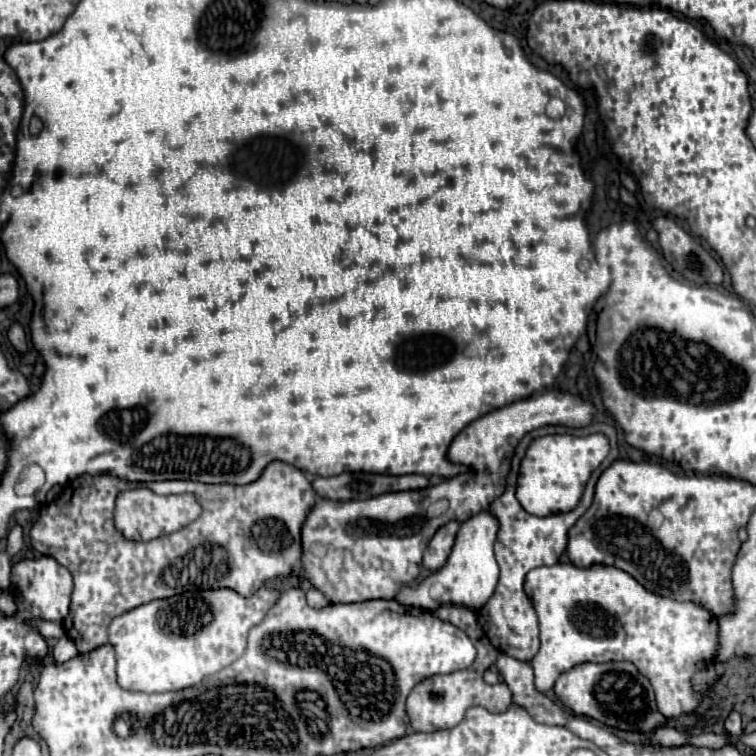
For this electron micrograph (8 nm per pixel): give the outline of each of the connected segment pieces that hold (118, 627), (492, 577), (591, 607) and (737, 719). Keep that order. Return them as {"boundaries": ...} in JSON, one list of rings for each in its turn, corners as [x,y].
{"boundaries":[[[[266,587],[258,589],[252,597],[240,597],[236,591],[230,589],[188,591],[168,599],[150,601],[124,615],[118,615],[110,623],[110,643],[116,649],[116,663],[118,663],[116,669],[118,685],[128,691],[144,691],[144,693],[180,691],[184,687],[198,685],[204,677],[218,673],[244,653],[250,627],[258,625],[264,619],[264,615],[276,603],[278,597],[280,597],[278,591]]],[[[480,511],[478,515],[472,515],[460,525],[460,531],[456,535],[456,543],[452,547],[452,553],[446,561],[446,565],[428,575],[424,581],[402,587],[396,593],[396,603],[406,605],[406,607],[420,607],[434,611],[446,603],[450,605],[462,605],[468,609],[480,609],[490,595],[494,593],[496,581],[498,581],[498,565],[494,559],[492,545],[496,541],[498,533],[498,519],[492,515],[492,511]]],[[[558,563],[558,565],[552,565],[552,567],[536,567],[536,569],[532,569],[532,571],[526,575],[524,589],[526,589],[528,597],[532,599],[534,609],[536,609],[536,613],[538,613],[538,621],[540,621],[540,641],[542,641],[542,645],[540,645],[538,655],[532,659],[534,685],[536,685],[538,691],[548,693],[548,691],[554,687],[556,679],[558,679],[562,673],[566,673],[566,671],[570,671],[572,667],[578,667],[578,665],[582,665],[582,663],[630,661],[630,663],[634,663],[634,665],[638,667],[640,673],[644,673],[644,675],[650,679],[650,683],[652,683],[652,687],[654,687],[654,693],[656,693],[658,709],[660,709],[660,713],[662,713],[664,717],[680,717],[682,713],[692,713],[692,711],[698,707],[700,697],[698,697],[698,693],[696,693],[694,687],[692,687],[692,677],[694,677],[696,673],[704,671],[704,669],[714,661],[716,649],[718,649],[718,621],[716,621],[716,617],[714,617],[710,611],[706,611],[704,607],[694,605],[694,603],[678,603],[678,601],[674,601],[674,599],[666,599],[666,597],[654,595],[654,593],[646,591],[638,581],[634,581],[628,573],[624,573],[624,571],[616,569],[616,567],[600,567],[600,565],[594,565],[594,567],[590,567],[590,569],[578,569],[578,567],[572,565],[572,563]]],[[[735,711],[731,712],[724,722],[724,727],[731,735],[741,735],[743,733],[741,715]]]]}

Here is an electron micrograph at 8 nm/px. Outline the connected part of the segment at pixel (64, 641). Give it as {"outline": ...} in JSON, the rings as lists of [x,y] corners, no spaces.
{"outline":[[[62,637],[56,643],[56,647],[54,647],[52,653],[54,653],[54,659],[60,663],[60,661],[68,661],[68,659],[76,657],[78,655],[78,649],[76,649],[76,645],[74,645],[74,641],[70,637]]]}

